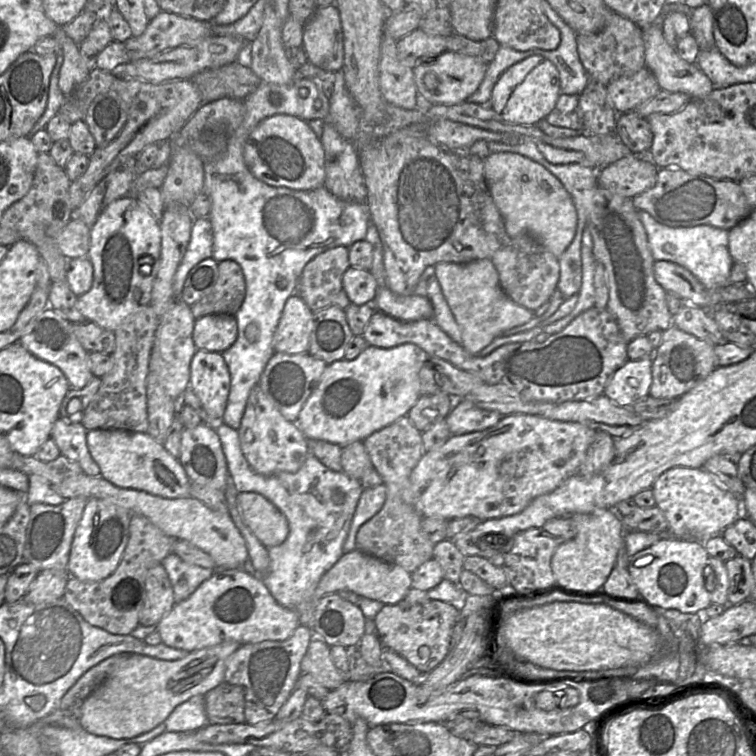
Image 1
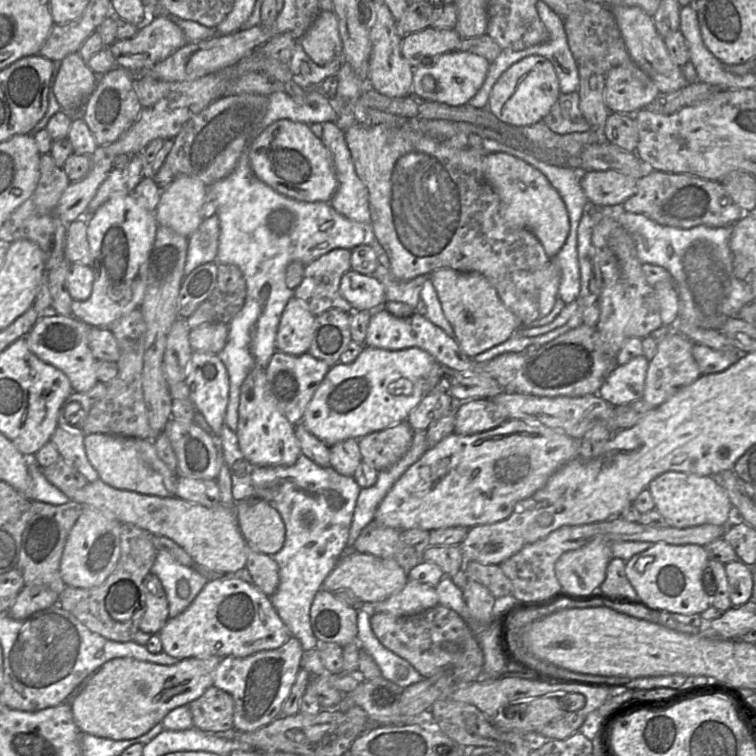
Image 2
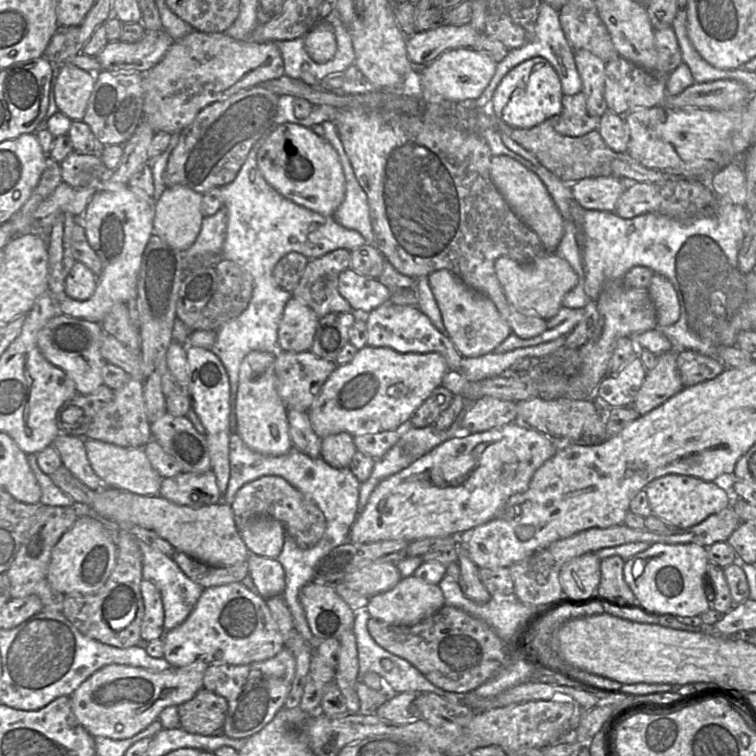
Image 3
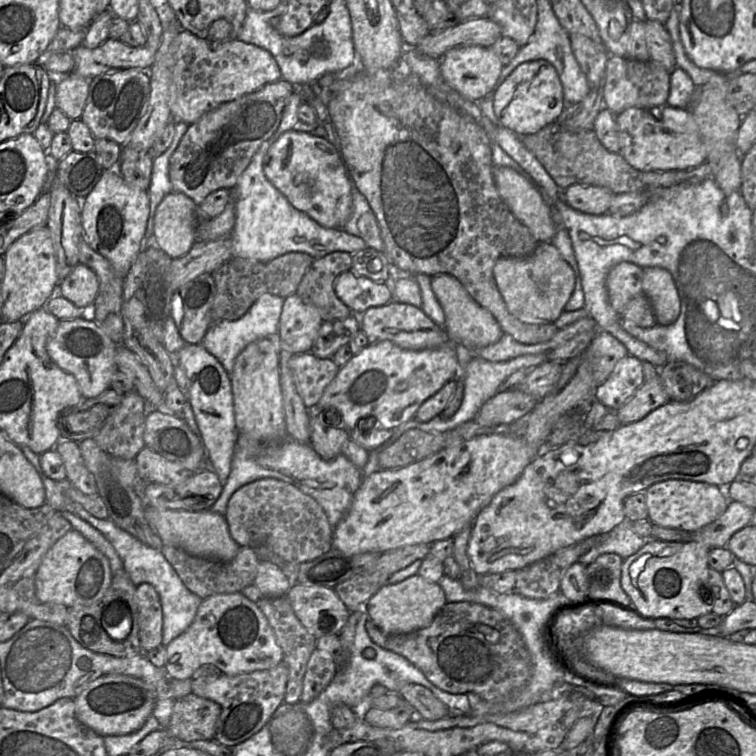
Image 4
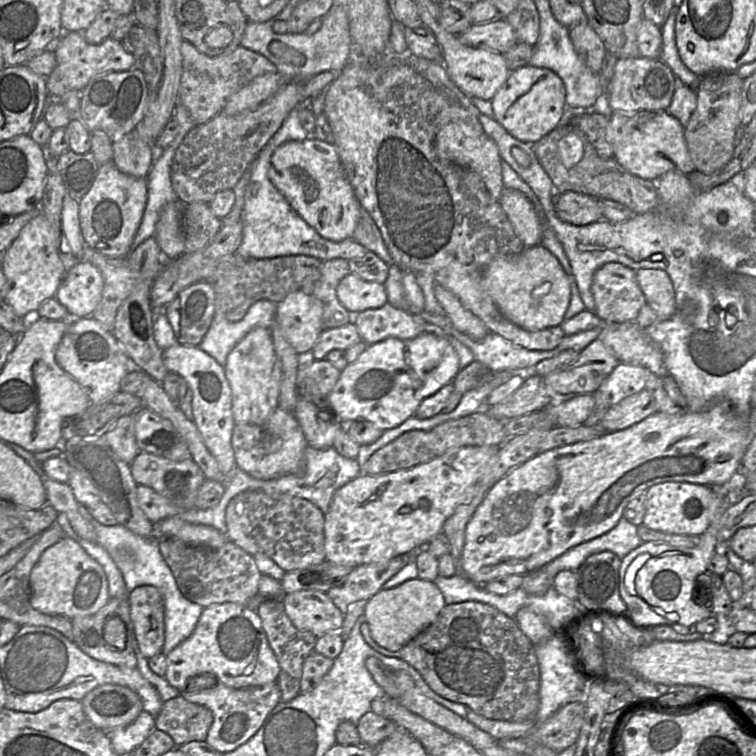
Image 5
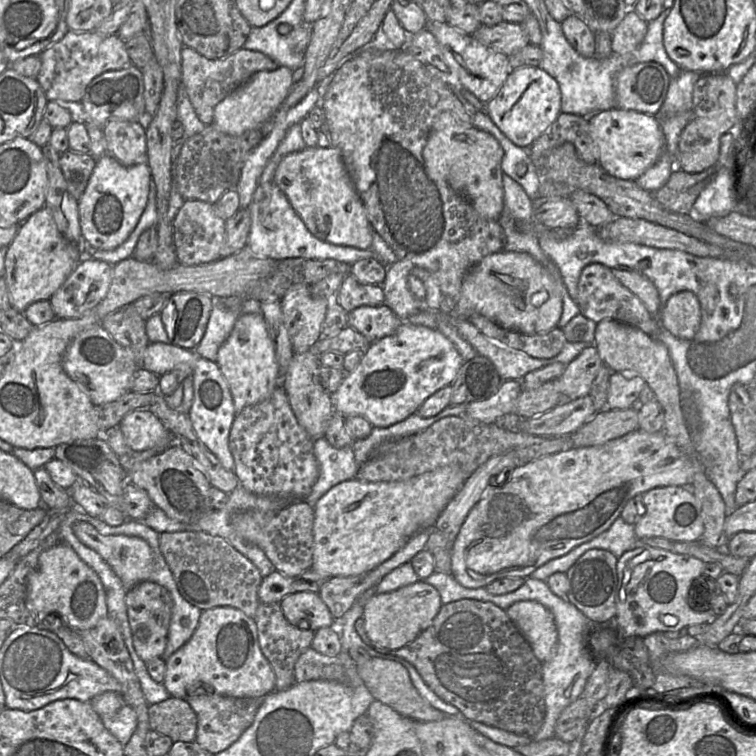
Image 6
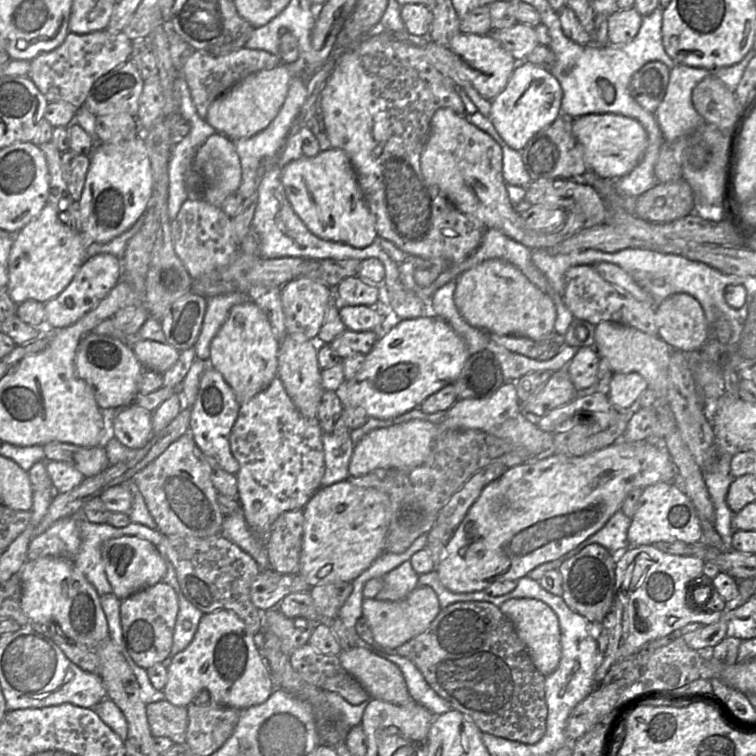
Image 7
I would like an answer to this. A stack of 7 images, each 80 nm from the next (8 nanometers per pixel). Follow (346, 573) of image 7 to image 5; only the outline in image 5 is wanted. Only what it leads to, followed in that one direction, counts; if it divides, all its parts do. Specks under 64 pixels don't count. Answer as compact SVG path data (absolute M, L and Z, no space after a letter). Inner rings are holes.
M498 446L452 448L443 455L410 469L382 475L361 474L351 480L334 493L330 507L325 513L325 560L355 568L364 564L385 563L405 553L415 555L425 548L431 539L442 533L446 519L459 504L465 502L466 491L482 477L490 460L498 451Z

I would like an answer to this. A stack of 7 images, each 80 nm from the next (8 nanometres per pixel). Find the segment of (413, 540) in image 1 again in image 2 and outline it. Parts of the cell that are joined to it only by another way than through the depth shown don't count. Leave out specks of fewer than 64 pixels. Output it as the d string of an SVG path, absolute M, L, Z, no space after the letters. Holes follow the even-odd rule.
M407 421L358 440L362 461L377 472L389 469L402 459L411 447L414 431ZM370 522L355 540L353 550L383 559L394 560L408 572L422 562L422 555L401 540L401 531Z

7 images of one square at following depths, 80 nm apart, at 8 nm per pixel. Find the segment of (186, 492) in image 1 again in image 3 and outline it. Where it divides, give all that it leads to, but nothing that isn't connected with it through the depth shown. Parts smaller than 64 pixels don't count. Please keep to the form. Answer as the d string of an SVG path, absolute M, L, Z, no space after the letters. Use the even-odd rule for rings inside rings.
M84 439L87 458L107 487L125 489L142 496L158 496L163 478L154 470L143 448L124 448L94 439Z

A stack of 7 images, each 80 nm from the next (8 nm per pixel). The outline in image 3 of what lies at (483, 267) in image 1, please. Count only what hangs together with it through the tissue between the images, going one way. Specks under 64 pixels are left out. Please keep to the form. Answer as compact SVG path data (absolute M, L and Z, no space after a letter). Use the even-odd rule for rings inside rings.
M438 270L428 276L429 285L441 312L446 335L463 357L488 354L512 332L495 304L485 295L469 288L449 270Z

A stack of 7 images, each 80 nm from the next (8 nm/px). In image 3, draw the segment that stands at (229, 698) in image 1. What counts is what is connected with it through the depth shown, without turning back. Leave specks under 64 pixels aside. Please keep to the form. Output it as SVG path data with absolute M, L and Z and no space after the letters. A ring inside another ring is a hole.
M202 689L178 706L179 727L191 734L217 734L223 728L227 709L224 697Z

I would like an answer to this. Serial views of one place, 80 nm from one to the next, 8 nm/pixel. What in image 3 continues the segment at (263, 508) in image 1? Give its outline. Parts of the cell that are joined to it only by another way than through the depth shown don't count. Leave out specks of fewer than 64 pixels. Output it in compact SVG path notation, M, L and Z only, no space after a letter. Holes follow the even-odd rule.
M254 517L241 521L240 534L250 553L276 558L283 549L285 528L270 517Z

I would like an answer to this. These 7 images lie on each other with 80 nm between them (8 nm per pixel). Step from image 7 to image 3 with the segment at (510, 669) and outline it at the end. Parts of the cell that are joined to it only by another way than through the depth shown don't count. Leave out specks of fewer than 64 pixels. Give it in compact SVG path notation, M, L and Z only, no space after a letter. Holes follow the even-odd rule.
M445 604L431 617L413 626L395 626L370 617L367 629L386 651L408 661L433 685L448 692L466 694L493 678L506 658L506 644L483 620Z

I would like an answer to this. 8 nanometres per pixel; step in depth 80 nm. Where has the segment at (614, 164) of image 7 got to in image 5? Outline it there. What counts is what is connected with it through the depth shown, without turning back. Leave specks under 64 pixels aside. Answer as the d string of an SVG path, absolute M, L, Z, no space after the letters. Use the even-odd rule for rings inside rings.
M641 110L635 113L609 112L607 141L613 149L613 158L628 172L647 180L654 180L668 171L689 174L694 169L684 137L684 127L677 118L665 111Z

